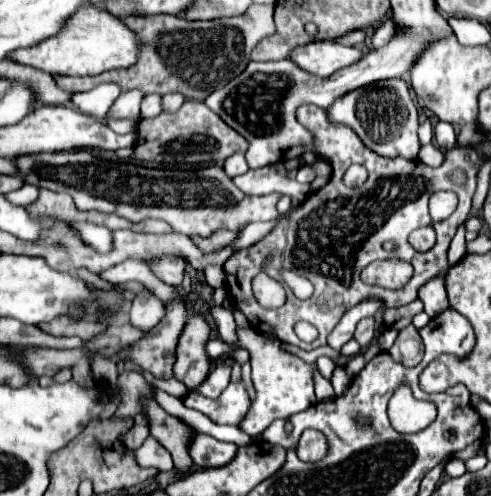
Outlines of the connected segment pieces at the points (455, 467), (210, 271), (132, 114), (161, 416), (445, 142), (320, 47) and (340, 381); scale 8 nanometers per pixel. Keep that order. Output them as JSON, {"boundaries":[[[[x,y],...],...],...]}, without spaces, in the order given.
{"boundaries":[[[[451,458],[451,460],[447,462],[447,466],[445,466],[445,472],[447,472],[447,476],[461,476],[461,474],[467,472],[467,468],[465,468],[465,462],[463,462],[463,460]]],[[[209,266],[203,274],[205,274],[205,280],[207,280],[209,286],[213,286],[213,288],[223,288],[223,286],[225,286],[223,268],[219,268],[219,266]]],[[[139,90],[123,92],[115,100],[115,104],[111,106],[109,116],[115,116],[115,118],[139,118],[143,96],[145,96],[145,92],[139,92]]],[[[155,400],[147,402],[145,414],[151,420],[151,434],[165,450],[169,450],[169,454],[173,456],[175,468],[181,472],[189,470],[193,466],[189,446],[197,430],[191,424],[167,414]]],[[[439,122],[439,124],[435,126],[435,144],[437,144],[441,150],[449,150],[449,148],[453,148],[453,146],[457,144],[457,140],[455,140],[455,130],[453,130],[451,124]]],[[[323,40],[323,42],[311,42],[311,44],[297,48],[297,52],[293,52],[291,60],[299,68],[305,68],[307,72],[311,72],[315,76],[327,78],[333,72],[359,62],[363,56],[365,56],[365,52],[359,48],[347,48],[347,46]]],[[[337,364],[335,372],[333,372],[333,378],[331,378],[331,384],[335,388],[335,394],[337,396],[343,396],[347,392],[347,388],[349,388],[349,382],[351,382],[351,378],[345,374],[344,367]]]]}

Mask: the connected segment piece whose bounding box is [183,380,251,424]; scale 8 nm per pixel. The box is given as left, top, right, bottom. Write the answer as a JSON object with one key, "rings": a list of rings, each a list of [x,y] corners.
{"rings":[[[231,382],[217,400],[205,398],[197,392],[189,392],[183,398],[183,404],[187,408],[199,410],[205,416],[209,416],[211,420],[215,420],[217,424],[237,424],[241,422],[241,418],[245,416],[245,412],[249,410],[249,394],[245,388],[245,382]]]}

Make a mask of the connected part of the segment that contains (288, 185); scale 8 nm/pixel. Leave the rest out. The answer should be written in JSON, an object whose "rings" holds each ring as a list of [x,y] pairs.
{"rings":[[[265,166],[265,168],[259,168],[259,170],[249,170],[243,176],[235,176],[233,182],[245,194],[261,196],[261,194],[277,192],[277,194],[287,194],[287,196],[291,196],[293,200],[299,200],[299,202],[303,202],[307,198],[307,194],[311,192],[309,186],[299,184],[297,180],[287,178],[275,166]]]}

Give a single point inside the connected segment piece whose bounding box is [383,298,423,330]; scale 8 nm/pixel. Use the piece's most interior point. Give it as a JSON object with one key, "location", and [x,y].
{"location":[399,317]}

